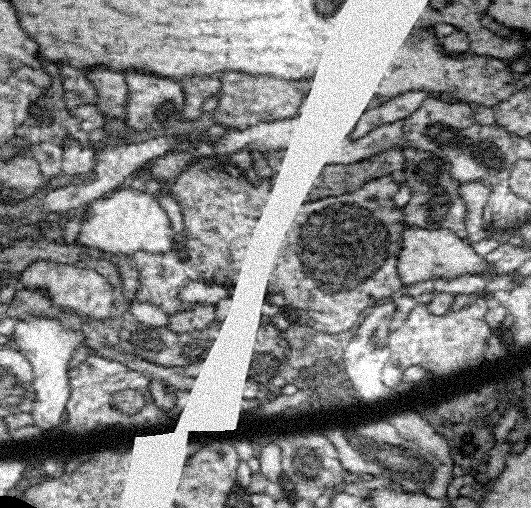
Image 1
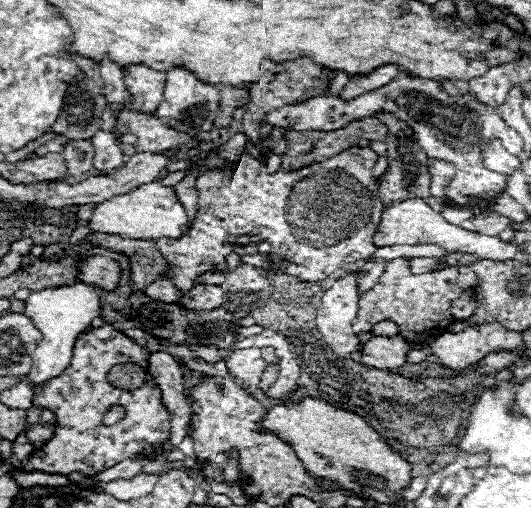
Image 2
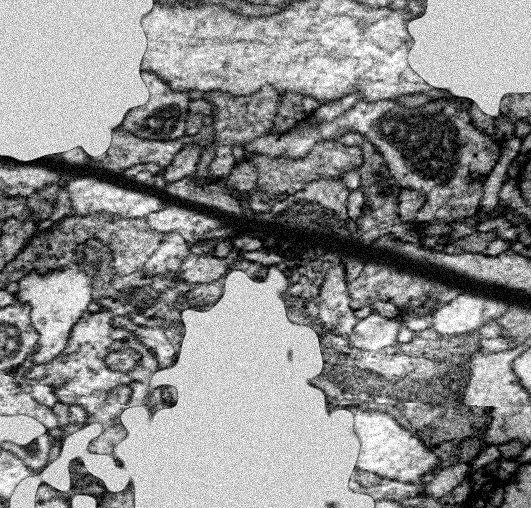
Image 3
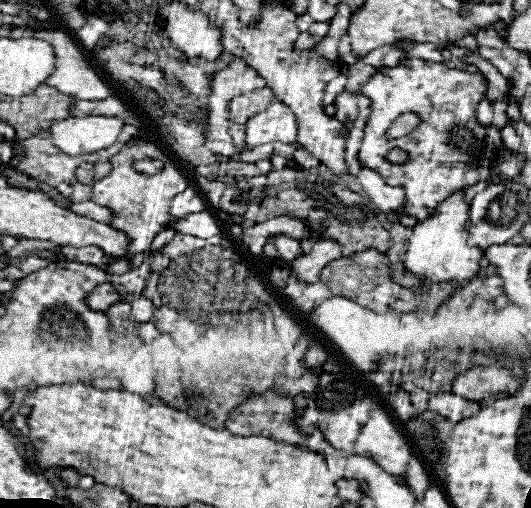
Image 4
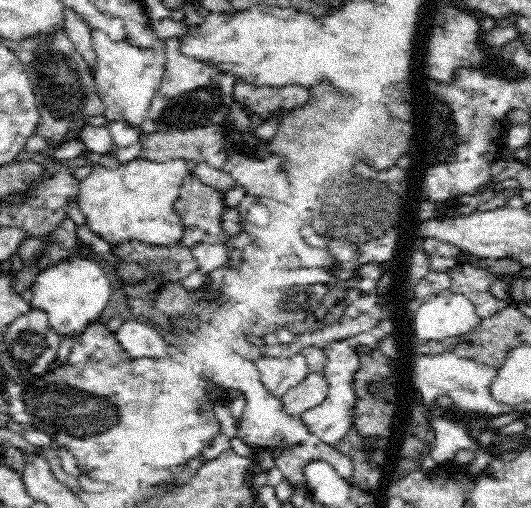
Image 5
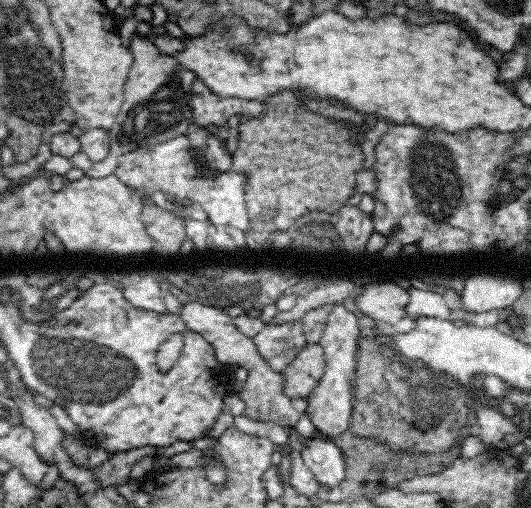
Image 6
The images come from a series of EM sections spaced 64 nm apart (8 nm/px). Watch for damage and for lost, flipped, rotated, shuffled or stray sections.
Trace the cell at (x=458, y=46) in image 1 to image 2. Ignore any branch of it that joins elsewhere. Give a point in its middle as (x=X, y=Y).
(x=445, y=8)

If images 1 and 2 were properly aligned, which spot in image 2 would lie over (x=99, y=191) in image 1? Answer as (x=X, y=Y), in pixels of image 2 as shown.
(x=125, y=188)

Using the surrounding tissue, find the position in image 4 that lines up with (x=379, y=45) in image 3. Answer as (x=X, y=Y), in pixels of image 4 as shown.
(x=115, y=445)

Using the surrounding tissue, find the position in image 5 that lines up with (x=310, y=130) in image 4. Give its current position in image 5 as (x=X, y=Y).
(x=244, y=375)

